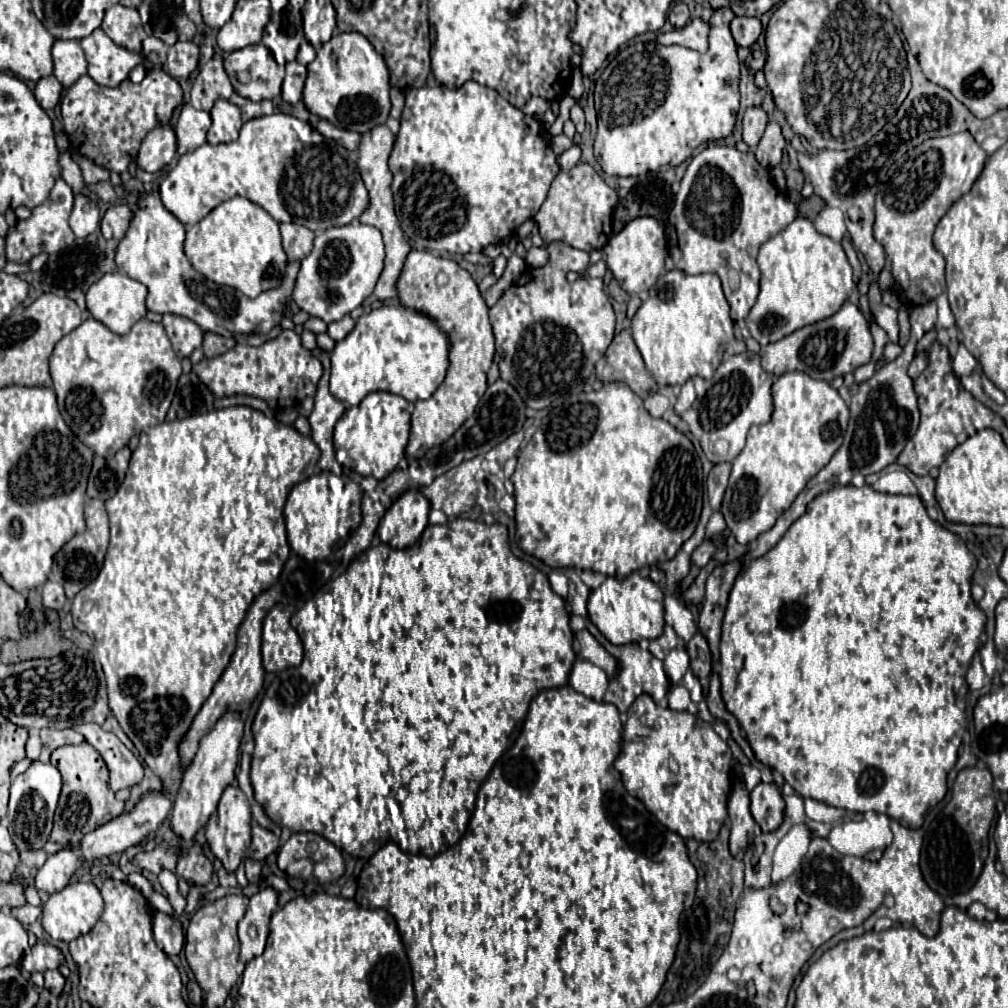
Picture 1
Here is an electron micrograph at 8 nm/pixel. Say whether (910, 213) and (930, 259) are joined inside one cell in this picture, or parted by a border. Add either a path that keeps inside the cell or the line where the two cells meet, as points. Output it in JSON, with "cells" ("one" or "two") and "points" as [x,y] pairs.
{"cells":"one","points":[[922,235]]}

